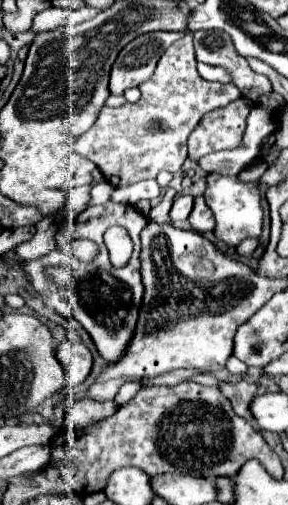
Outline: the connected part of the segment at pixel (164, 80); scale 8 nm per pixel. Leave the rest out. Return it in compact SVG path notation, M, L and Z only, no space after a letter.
M186 34L165 50L155 74L141 86L139 102L119 108L105 106L97 122L77 140L77 152L97 164L105 180L113 186L129 186L155 178L161 170L177 172L187 160L187 138L201 116L237 98L241 98L237 86L207 82L197 74L194 42Z

